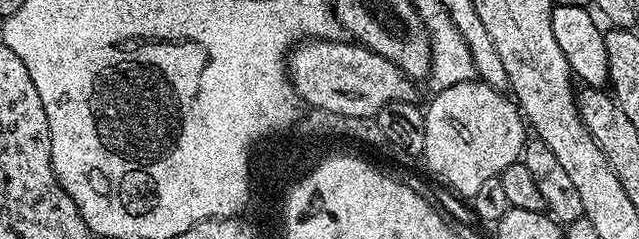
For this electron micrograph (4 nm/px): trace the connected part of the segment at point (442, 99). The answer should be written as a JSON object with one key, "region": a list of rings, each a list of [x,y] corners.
{"region":[[[475,80],[467,81],[466,83],[454,83],[454,87],[446,87],[439,90],[435,94],[436,98],[433,99],[429,105],[424,109],[424,122],[426,123],[426,143],[424,144],[424,155],[422,158],[423,164],[428,164],[428,169],[441,181],[444,185],[449,185],[458,196],[464,199],[471,199],[474,195],[478,195],[478,190],[488,182],[489,179],[499,177],[502,171],[506,171],[506,167],[510,167],[515,161],[521,160],[524,146],[526,144],[526,136],[524,137],[524,129],[526,133],[526,122],[513,98],[505,95],[501,90],[495,89],[493,85],[487,85],[485,81]]]}

